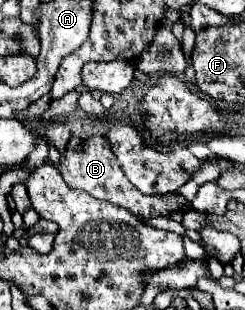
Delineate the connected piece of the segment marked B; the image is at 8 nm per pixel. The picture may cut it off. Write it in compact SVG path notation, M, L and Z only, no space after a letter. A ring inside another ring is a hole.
M90 137L86 139L84 143L84 151L82 153L76 153L76 151L66 151L62 153L62 159L58 163L58 169L66 181L68 187L72 189L82 189L86 193L90 193L94 199L100 199L100 201L106 201L106 203L114 203L118 207L124 207L124 209L130 209L134 215L142 217L142 219L152 219L152 217L170 217L172 213L176 211L186 211L190 205L188 201L178 195L178 193L168 193L168 195L144 195L142 191L138 191L130 181L128 177L124 175L124 171L120 169L112 149L110 149L110 143L106 137Z

